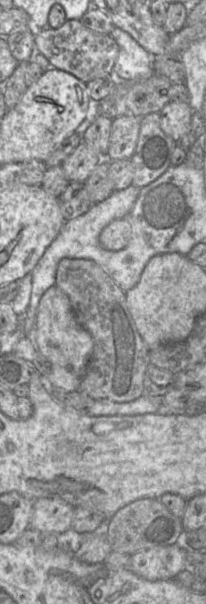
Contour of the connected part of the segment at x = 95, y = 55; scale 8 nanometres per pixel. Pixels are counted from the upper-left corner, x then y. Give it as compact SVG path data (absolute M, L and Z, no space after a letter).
M66 20L59 28L46 27L37 31L34 45L53 68L68 72L85 83L108 76L119 54L119 46L110 34L95 33L80 20Z

